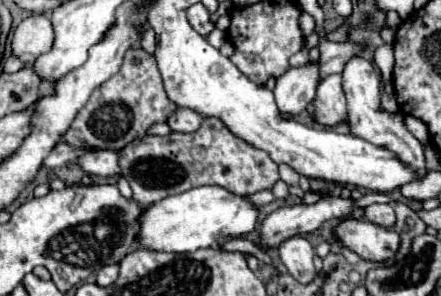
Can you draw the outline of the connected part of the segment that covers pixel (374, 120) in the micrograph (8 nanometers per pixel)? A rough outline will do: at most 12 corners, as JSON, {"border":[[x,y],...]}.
{"border":[[373,63],[345,65],[351,133],[383,145],[425,175],[423,145],[399,113],[381,111]]}

